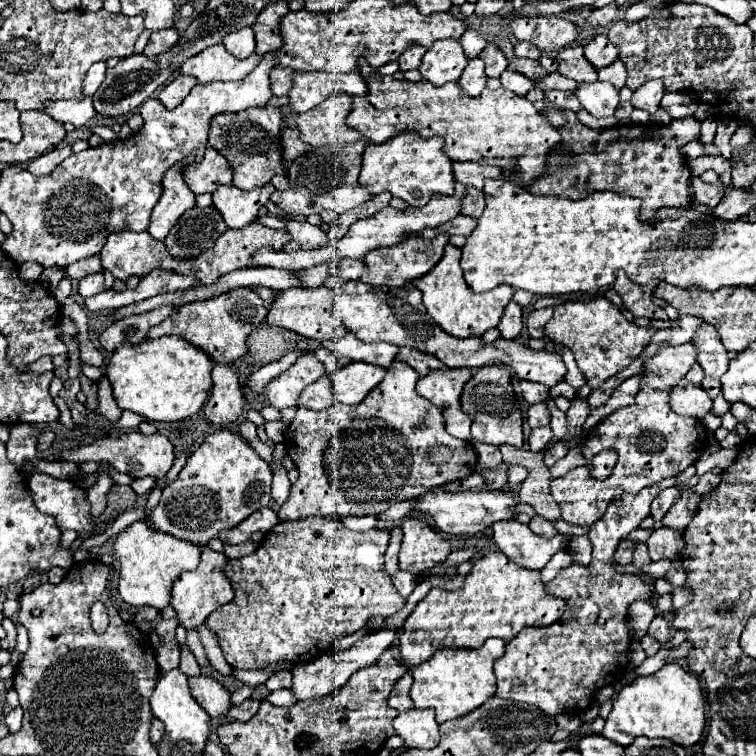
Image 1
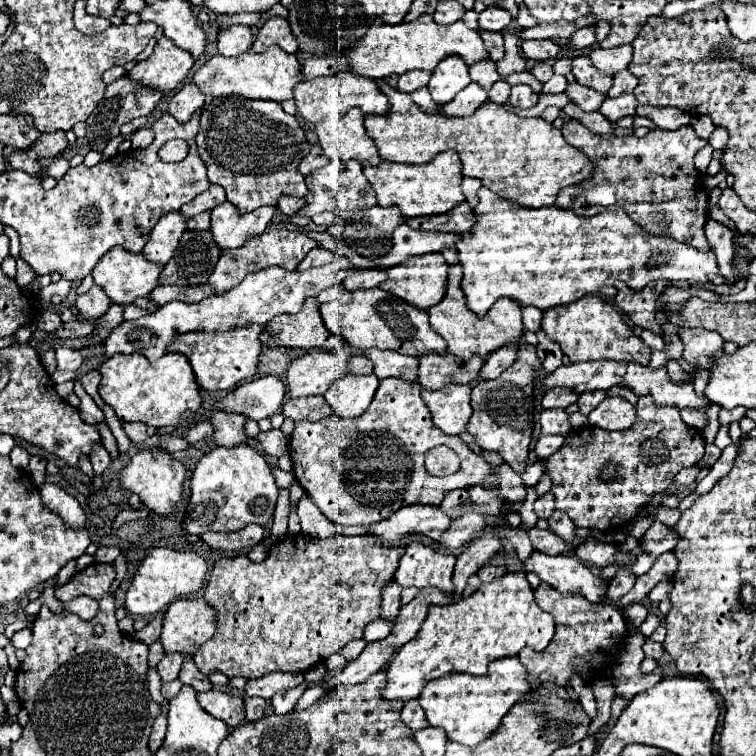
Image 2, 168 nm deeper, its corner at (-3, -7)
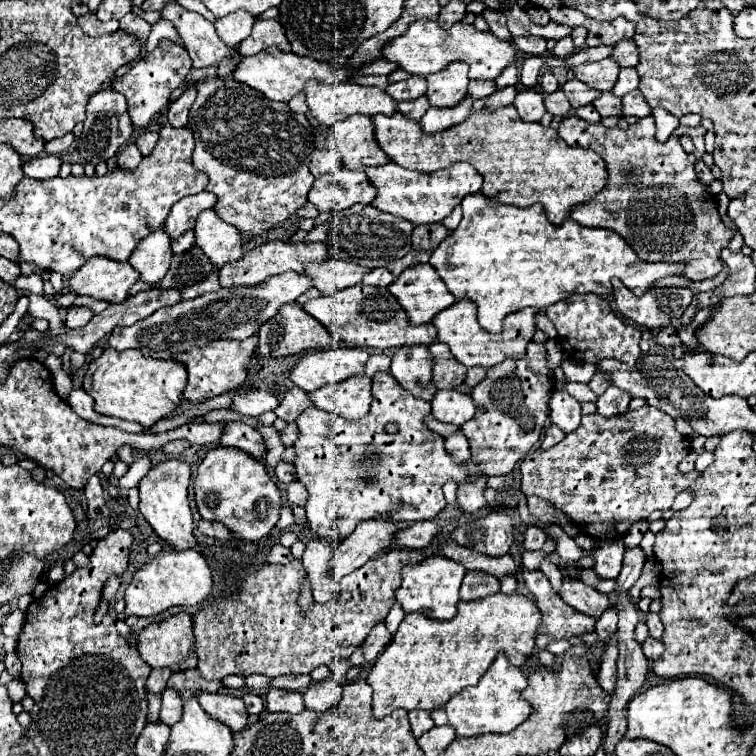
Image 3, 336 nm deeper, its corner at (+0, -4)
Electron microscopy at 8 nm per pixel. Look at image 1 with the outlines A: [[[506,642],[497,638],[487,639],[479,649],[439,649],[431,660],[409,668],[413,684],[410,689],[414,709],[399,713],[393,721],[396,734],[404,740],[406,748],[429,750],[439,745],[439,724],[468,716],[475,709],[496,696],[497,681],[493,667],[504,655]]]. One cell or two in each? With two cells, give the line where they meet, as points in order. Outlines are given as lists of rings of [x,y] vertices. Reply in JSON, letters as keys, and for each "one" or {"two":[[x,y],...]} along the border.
{"A":{"two":[[414,708],[429,708],[434,713],[434,720],[438,724]]}}

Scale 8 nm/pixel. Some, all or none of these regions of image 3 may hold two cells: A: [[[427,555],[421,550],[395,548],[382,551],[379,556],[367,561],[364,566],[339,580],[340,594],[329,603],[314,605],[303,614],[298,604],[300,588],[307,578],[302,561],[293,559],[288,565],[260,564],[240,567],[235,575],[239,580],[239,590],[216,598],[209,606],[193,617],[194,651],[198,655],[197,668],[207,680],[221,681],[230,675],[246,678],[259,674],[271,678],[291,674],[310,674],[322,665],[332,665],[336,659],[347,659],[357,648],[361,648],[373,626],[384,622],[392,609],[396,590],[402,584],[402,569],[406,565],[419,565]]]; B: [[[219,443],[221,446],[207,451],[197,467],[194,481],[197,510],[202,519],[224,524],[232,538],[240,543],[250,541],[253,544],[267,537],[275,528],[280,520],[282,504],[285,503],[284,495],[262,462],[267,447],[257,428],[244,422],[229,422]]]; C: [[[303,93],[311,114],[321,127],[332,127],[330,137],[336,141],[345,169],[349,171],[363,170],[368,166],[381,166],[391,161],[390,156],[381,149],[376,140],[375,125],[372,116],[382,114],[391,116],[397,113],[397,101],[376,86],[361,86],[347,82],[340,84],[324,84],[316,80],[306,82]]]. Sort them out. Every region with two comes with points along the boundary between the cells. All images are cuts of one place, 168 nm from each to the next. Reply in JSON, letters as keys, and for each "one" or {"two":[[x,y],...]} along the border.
{"A":"one","B":{"two":[[221,446],[239,448],[261,462]]},"C":{"two":[[370,117],[359,113],[351,114],[331,126]]}}

